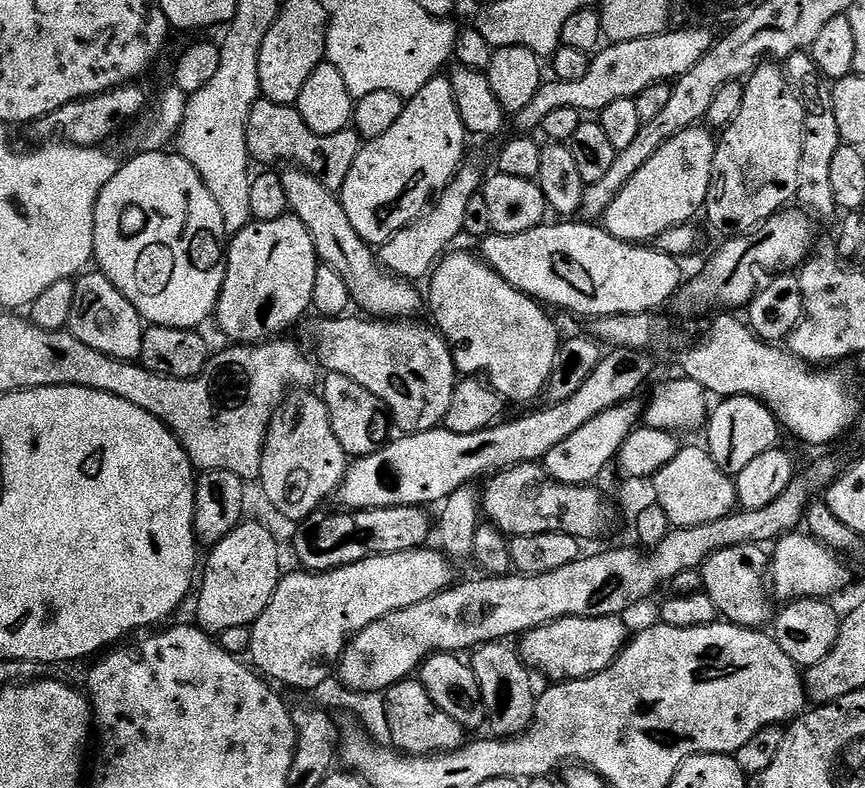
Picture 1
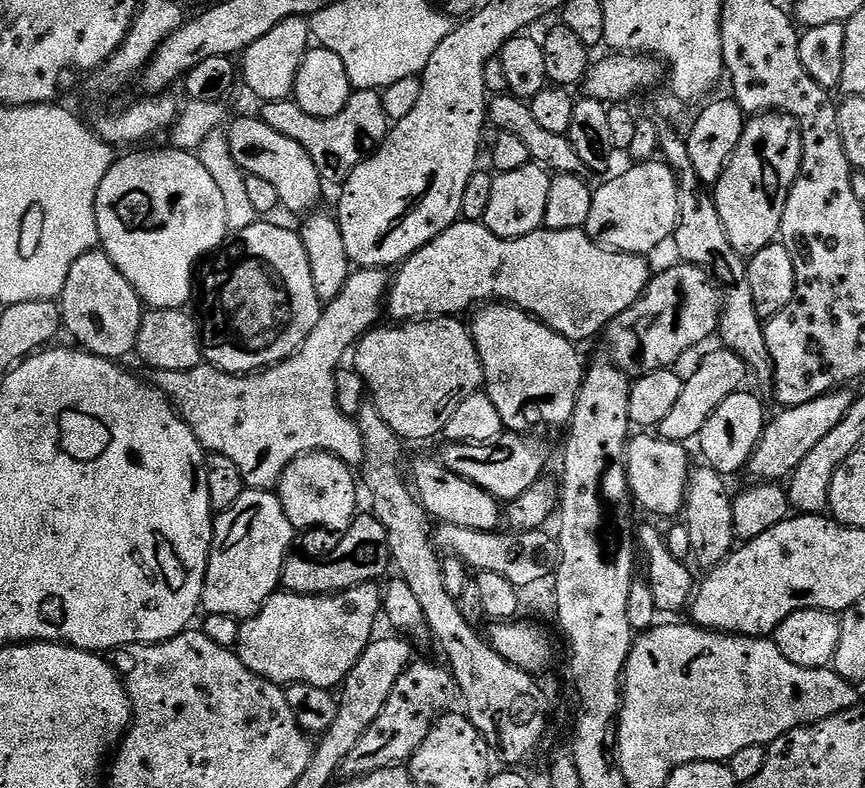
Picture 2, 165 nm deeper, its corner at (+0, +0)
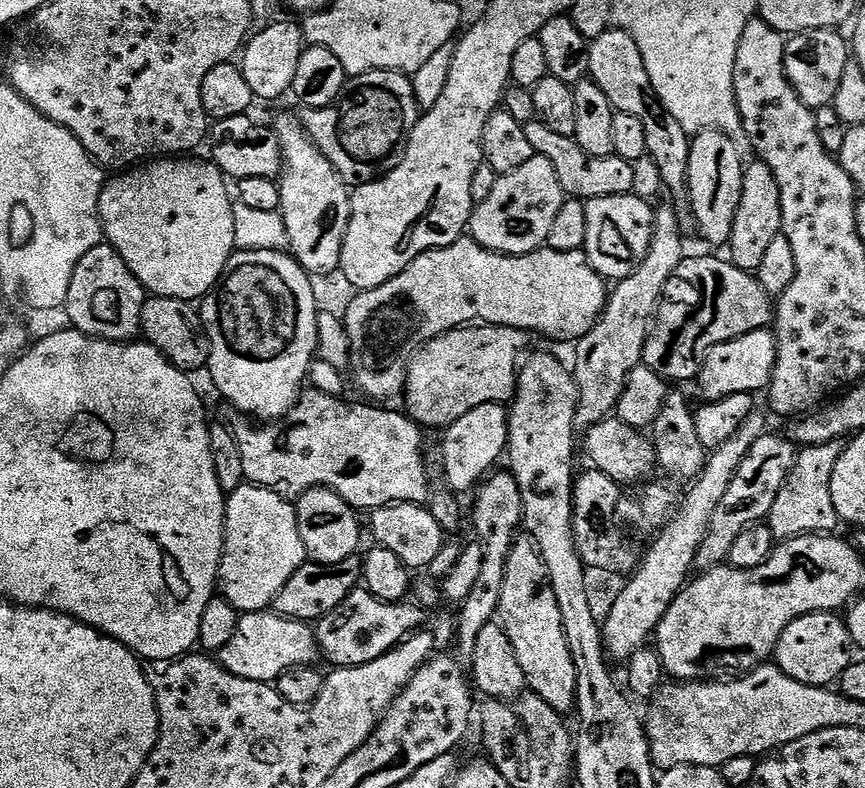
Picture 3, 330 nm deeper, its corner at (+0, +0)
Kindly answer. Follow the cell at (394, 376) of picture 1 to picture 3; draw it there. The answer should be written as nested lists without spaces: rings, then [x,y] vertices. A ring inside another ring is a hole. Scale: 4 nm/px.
[[[465,326],[420,345],[408,362],[406,414],[421,429],[447,430],[462,414],[470,414],[478,406],[507,405],[516,394],[522,357],[529,351],[528,340],[529,333],[519,328]]]

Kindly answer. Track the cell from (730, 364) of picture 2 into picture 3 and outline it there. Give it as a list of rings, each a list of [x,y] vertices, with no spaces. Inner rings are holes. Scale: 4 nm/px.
[[[759,328],[750,334],[742,334],[730,342],[722,342],[708,351],[708,357],[700,368],[698,385],[705,401],[721,400],[730,394],[763,393],[768,387],[776,365],[776,333]]]

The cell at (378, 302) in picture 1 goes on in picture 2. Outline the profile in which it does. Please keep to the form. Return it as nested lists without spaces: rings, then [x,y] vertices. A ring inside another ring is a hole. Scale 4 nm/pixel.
[[[244,116],[232,125],[227,125],[226,135],[234,162],[238,162],[245,174],[271,182],[274,190],[278,190],[280,208],[283,211],[308,214],[319,209],[316,207],[320,204],[320,195],[323,194],[325,185],[321,181],[318,166],[314,166],[310,159],[310,154],[306,154],[306,150],[302,150],[302,146],[298,146],[294,138],[278,134],[278,130],[266,126],[264,120],[252,116]]]

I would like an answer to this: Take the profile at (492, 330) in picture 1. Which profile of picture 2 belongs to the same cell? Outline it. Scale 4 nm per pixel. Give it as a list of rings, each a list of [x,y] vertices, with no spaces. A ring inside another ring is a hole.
[[[503,302],[487,303],[478,311],[480,312],[477,316],[470,320],[470,327],[479,357],[482,358],[484,392],[497,407],[498,416],[502,418],[505,429],[526,434],[538,426],[565,427],[573,416],[586,371],[584,362],[581,362],[575,349],[575,343],[550,330],[531,313]]]

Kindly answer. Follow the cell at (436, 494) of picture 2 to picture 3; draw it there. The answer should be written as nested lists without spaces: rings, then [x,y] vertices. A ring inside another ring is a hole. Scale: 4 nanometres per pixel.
[[[309,387],[301,391],[299,400],[282,423],[264,422],[259,426],[248,423],[237,427],[236,441],[238,450],[242,450],[245,481],[257,488],[268,488],[285,498],[298,498],[317,486],[328,488],[357,510],[373,510],[394,504],[423,505],[428,499],[428,482],[424,465],[426,446],[420,437],[420,425],[403,411],[387,412],[384,406],[347,404],[346,401]]]

